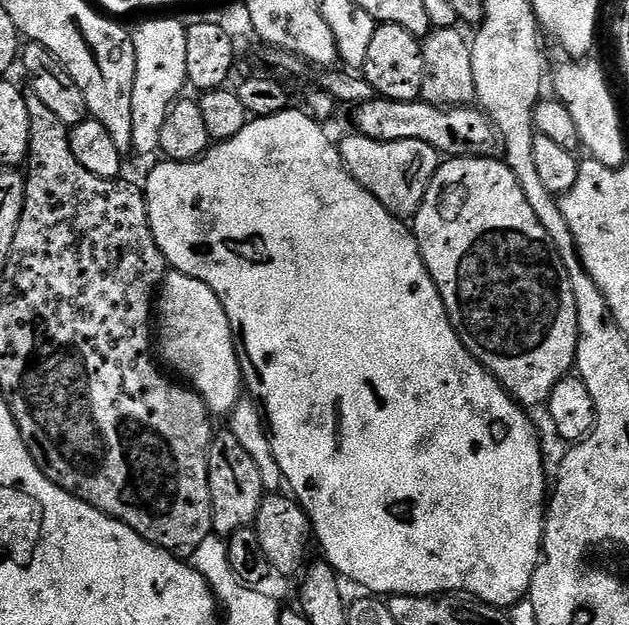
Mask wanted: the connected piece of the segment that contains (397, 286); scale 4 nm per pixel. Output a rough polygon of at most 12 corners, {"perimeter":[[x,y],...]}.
{"perimeter":[[304,109],[143,181],[373,596],[510,608],[526,411]]}

